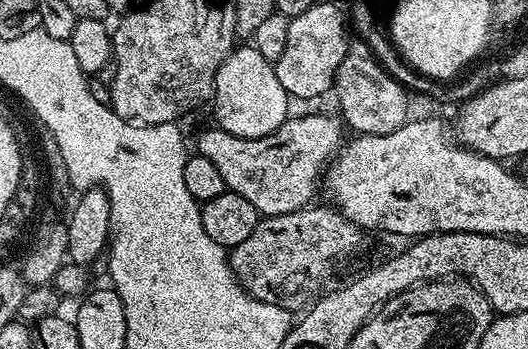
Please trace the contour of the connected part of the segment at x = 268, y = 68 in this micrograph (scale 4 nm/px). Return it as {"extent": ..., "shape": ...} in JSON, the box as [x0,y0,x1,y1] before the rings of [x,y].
{"extent":[213,46,291,138],"shape":[[[252,46],[234,47],[228,58],[219,66],[213,83],[213,116],[216,127],[227,130],[239,138],[263,138],[289,119],[291,97],[279,83],[274,61],[263,58]]]}

